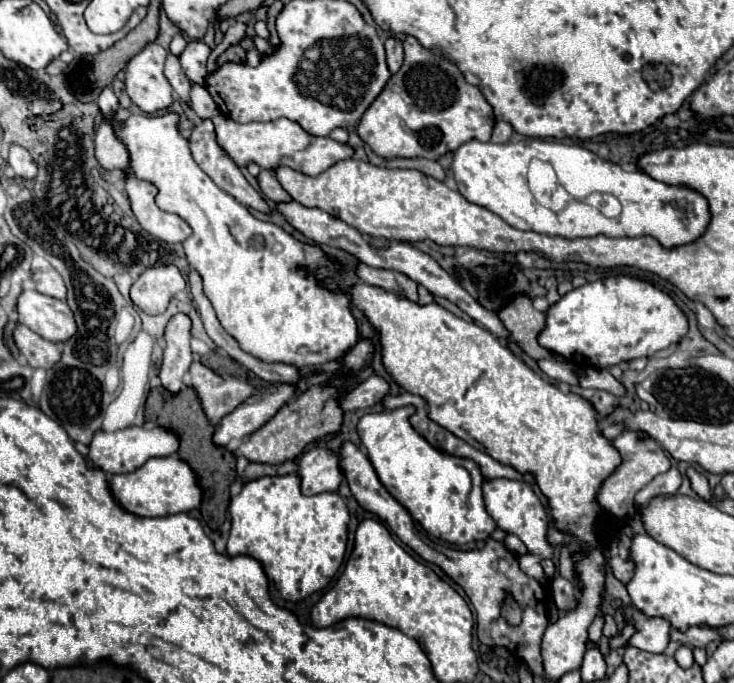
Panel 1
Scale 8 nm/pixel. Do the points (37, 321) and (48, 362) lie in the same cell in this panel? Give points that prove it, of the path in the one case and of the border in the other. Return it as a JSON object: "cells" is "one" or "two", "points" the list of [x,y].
{"cells":"two","points":[[19,324],[29,327],[40,337],[61,346]]}

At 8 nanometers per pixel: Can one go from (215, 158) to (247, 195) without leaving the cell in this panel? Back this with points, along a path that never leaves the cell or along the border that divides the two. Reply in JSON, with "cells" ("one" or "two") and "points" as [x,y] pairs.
{"cells":"one","points":[[223,184]]}

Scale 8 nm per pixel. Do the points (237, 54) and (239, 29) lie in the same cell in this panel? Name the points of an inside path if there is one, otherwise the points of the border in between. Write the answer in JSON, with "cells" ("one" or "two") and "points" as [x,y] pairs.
{"cells":"two","points":[[219,66],[219,64],[217,64],[217,60],[222,56],[222,53],[224,53],[224,51],[227,51],[230,47],[239,45]]}

